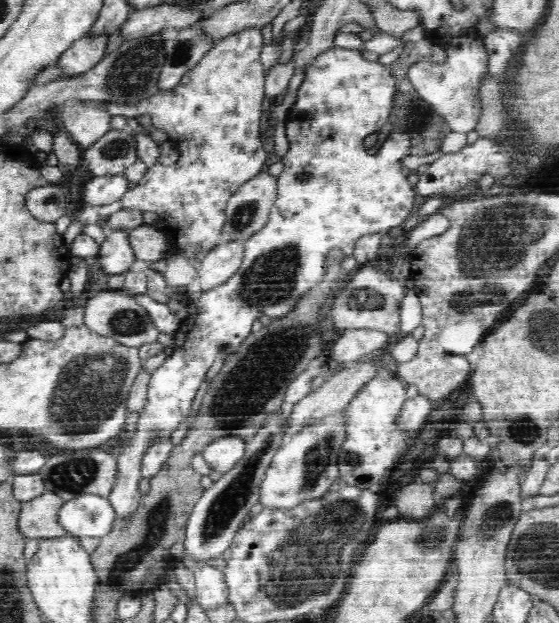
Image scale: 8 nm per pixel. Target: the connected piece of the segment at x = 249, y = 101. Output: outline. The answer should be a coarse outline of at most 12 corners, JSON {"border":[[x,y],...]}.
{"border":[[261,28],[216,41],[179,88],[111,116],[149,114],[177,164],[107,206],[155,212],[166,256],[203,260],[227,201],[268,156]]}

